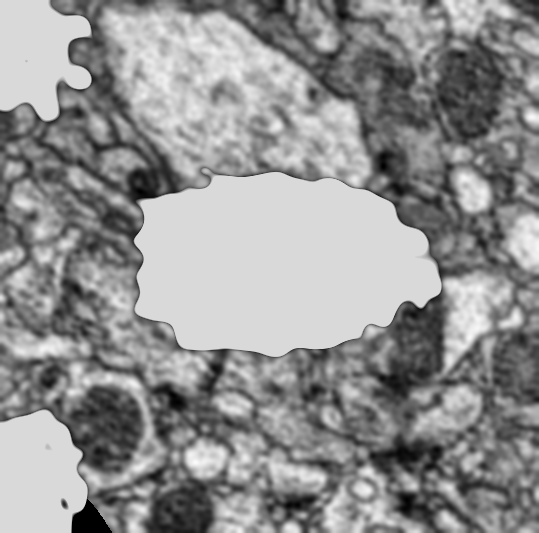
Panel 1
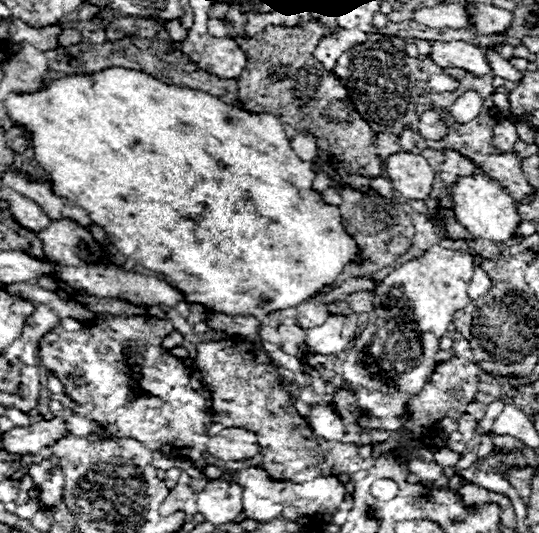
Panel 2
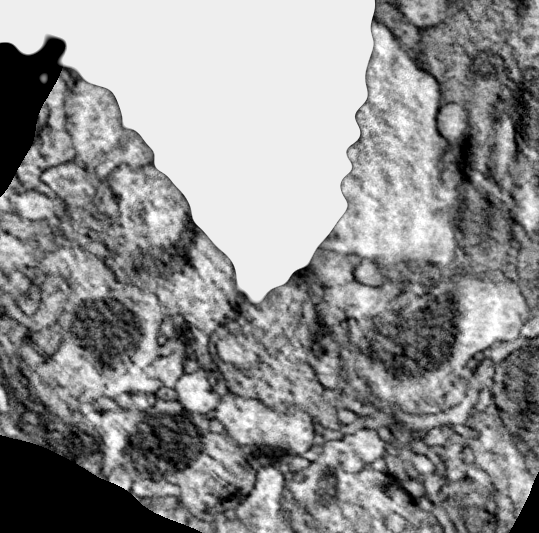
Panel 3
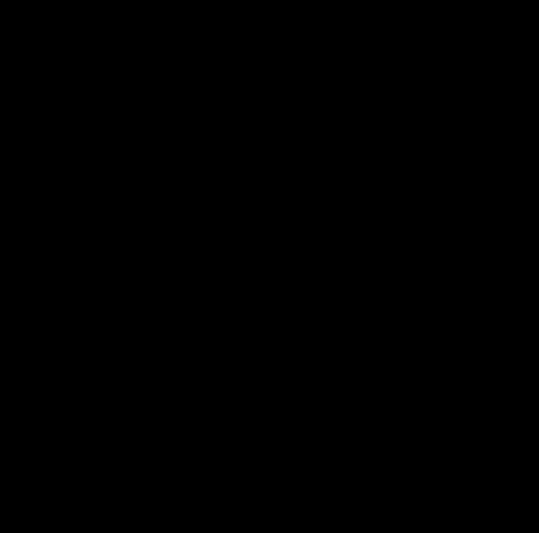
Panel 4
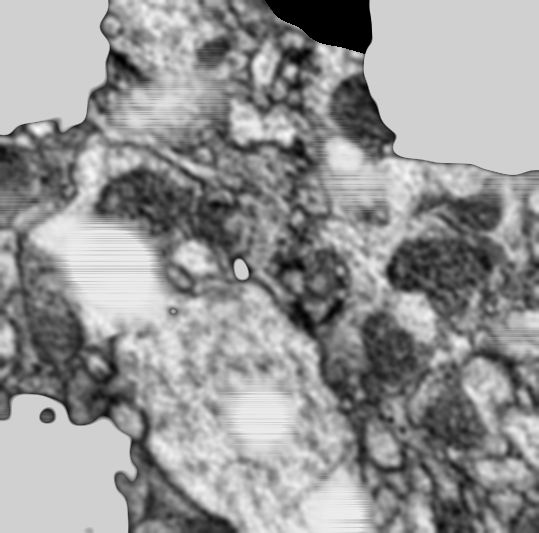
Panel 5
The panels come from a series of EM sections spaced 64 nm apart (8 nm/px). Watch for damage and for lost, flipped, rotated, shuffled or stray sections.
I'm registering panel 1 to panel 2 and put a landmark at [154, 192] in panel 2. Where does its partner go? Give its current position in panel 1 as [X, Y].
[223, 143]

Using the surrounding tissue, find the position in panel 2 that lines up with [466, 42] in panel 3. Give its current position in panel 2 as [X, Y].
[281, 67]

